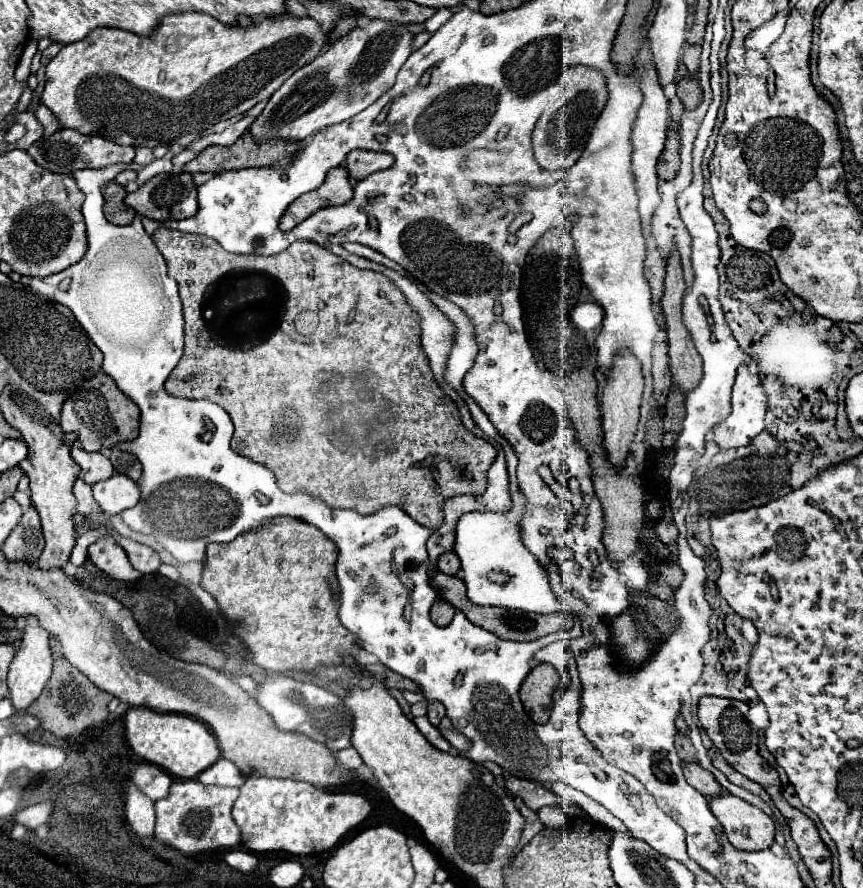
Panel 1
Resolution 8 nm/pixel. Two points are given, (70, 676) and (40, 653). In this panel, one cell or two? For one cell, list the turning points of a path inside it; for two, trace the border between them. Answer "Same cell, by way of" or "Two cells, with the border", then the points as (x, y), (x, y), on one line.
Two cells, with the border (25, 712), (25, 710), (42, 694), (42, 691), (44, 690), (46, 683), (50, 680), (50, 677), (52, 676), (53, 653), (50, 647), (51, 637)

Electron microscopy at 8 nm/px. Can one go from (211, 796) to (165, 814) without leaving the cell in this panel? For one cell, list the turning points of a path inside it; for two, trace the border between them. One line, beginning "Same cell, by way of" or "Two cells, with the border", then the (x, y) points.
Same cell, by way of (191, 805)

